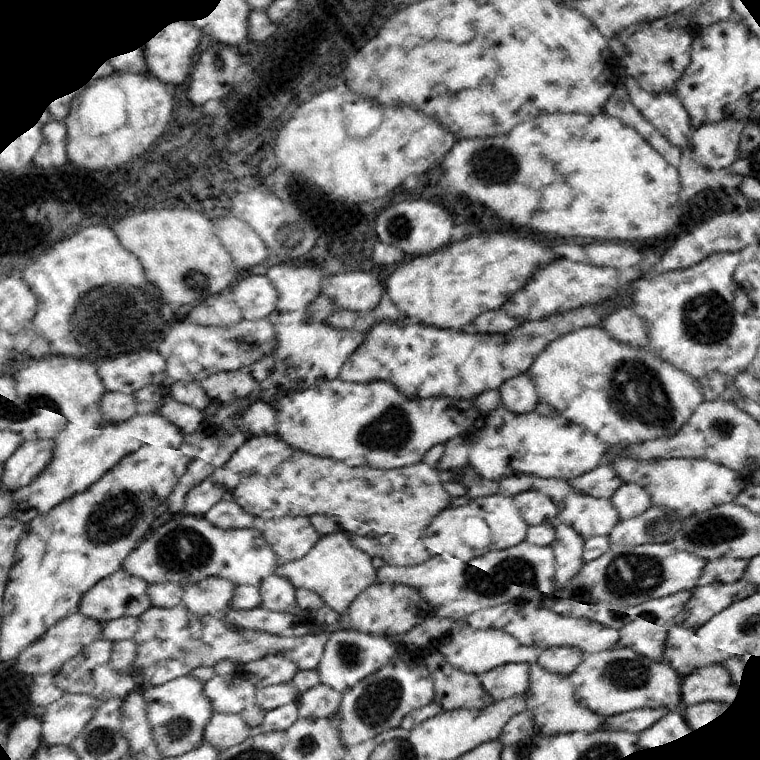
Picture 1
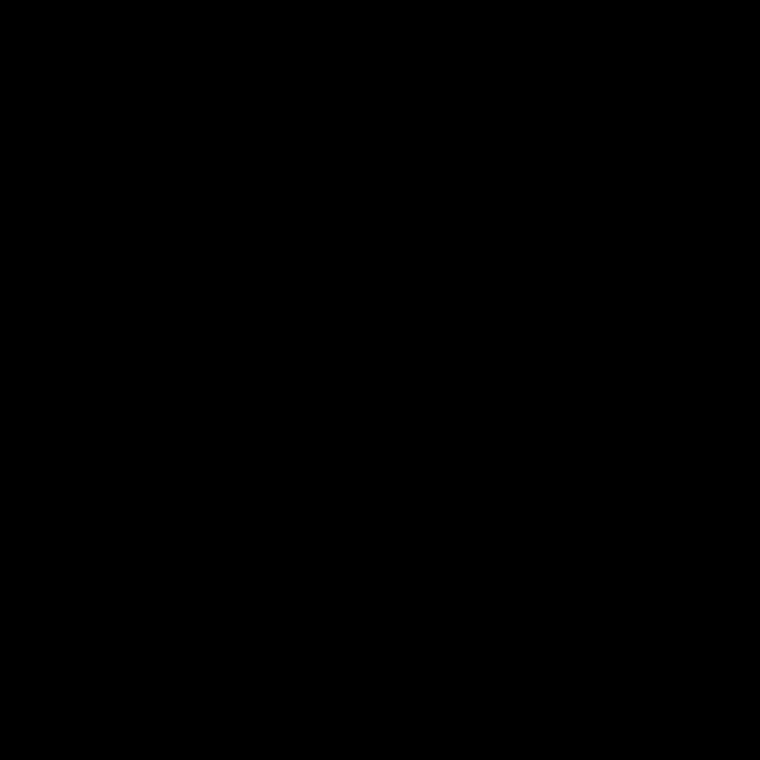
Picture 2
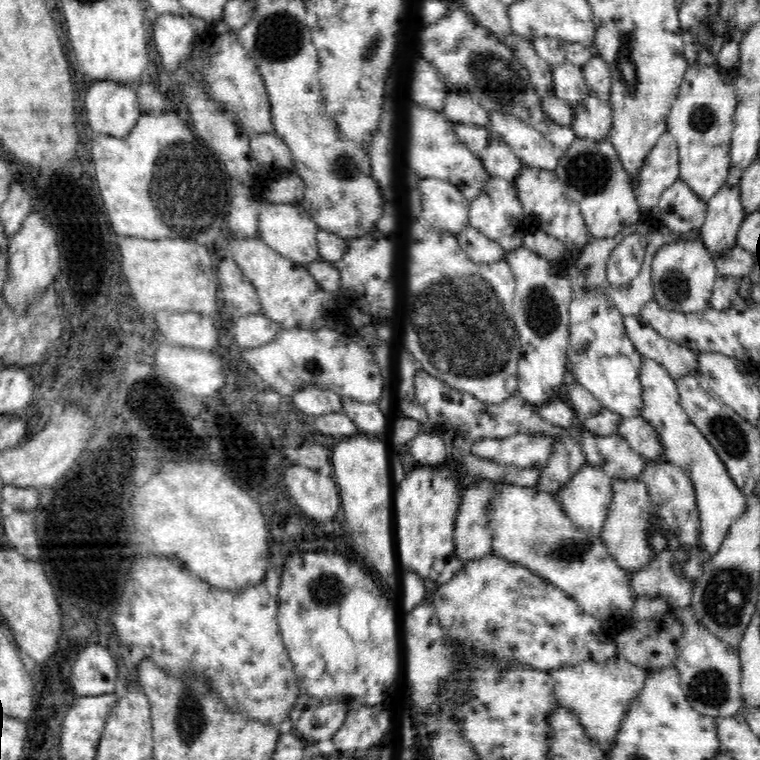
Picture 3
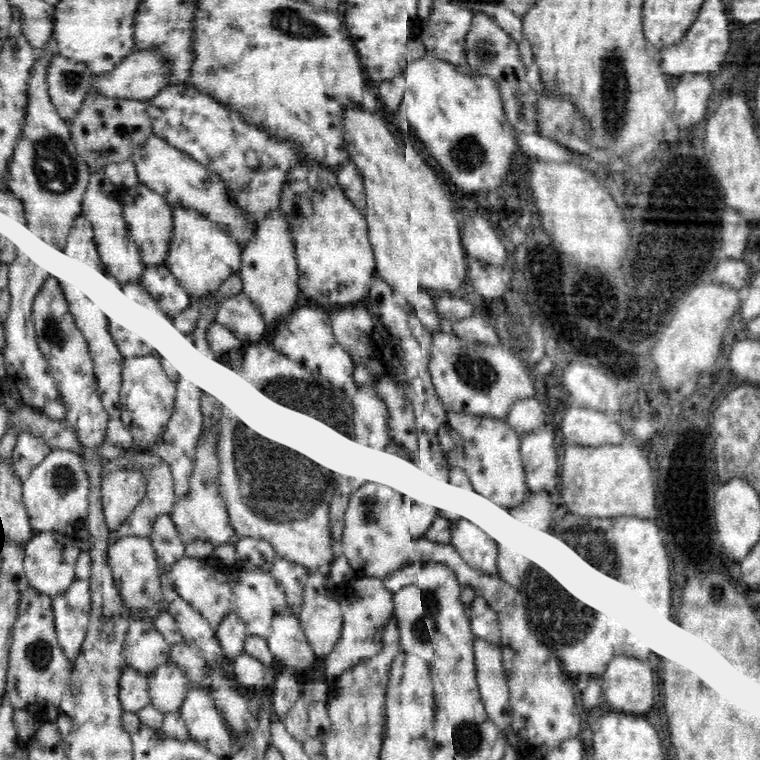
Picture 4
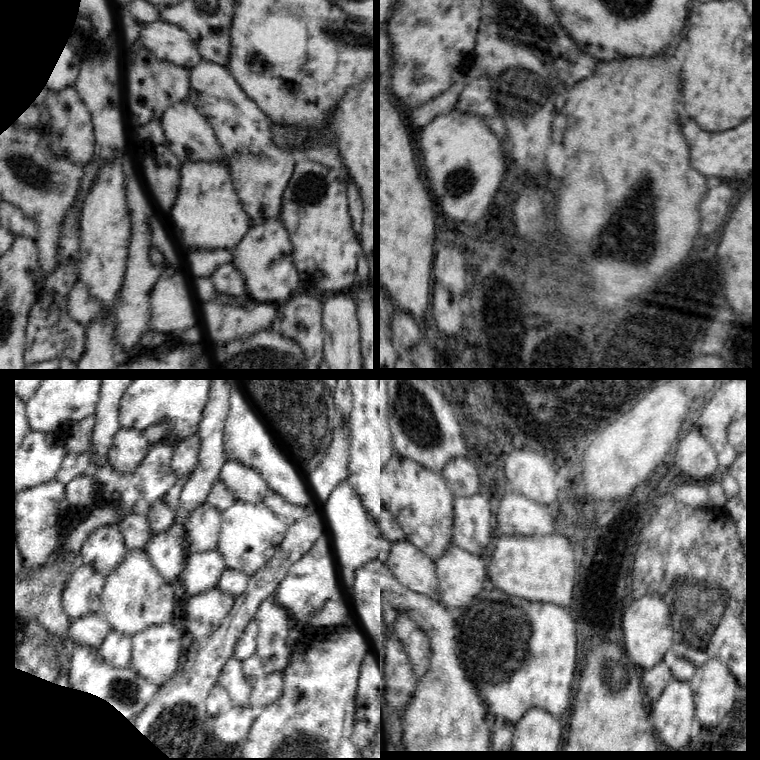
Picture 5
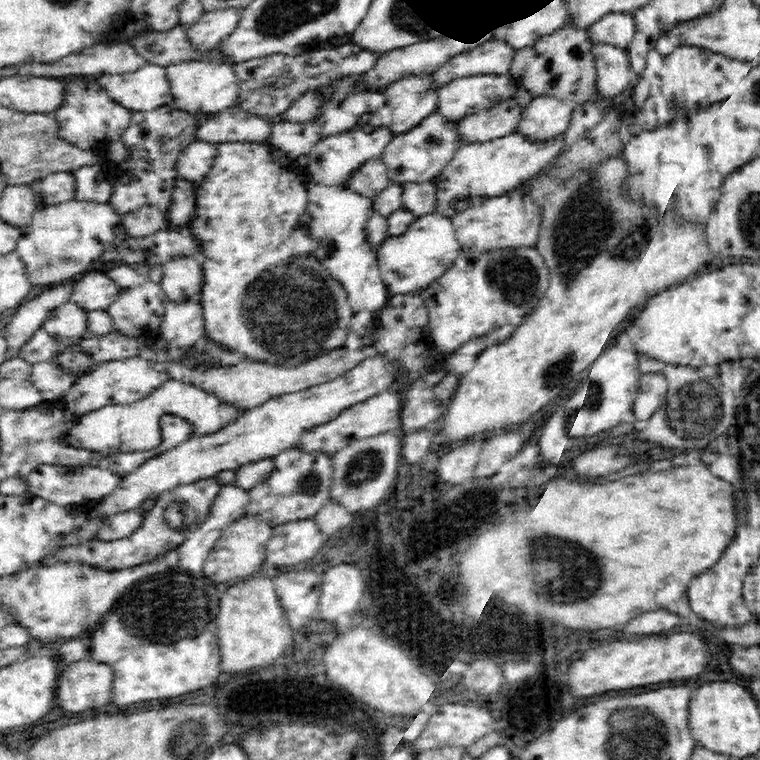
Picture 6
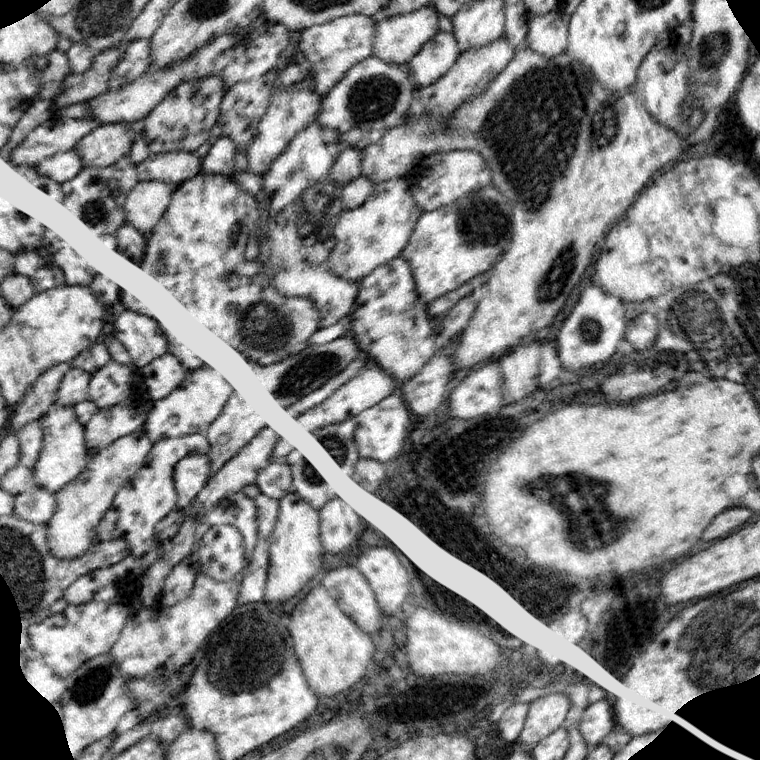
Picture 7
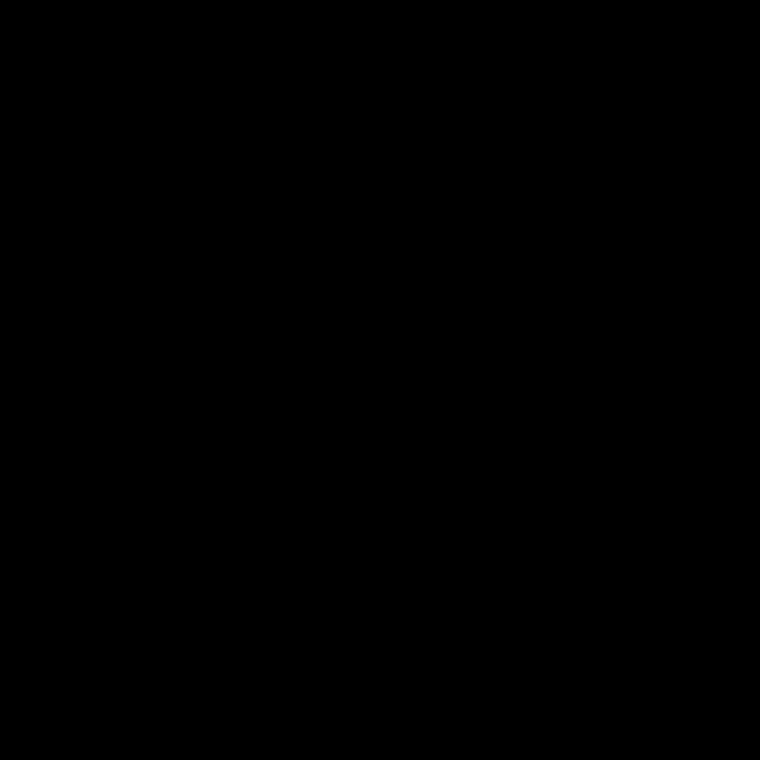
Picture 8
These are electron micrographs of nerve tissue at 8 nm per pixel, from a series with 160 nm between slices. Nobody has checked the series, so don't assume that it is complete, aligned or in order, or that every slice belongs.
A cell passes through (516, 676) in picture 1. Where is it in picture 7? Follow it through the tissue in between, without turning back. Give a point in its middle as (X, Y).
(105, 144)

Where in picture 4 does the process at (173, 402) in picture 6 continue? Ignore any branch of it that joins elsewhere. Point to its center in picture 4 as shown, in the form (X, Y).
(390, 521)

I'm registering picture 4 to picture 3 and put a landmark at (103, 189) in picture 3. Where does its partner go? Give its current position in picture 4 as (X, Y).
(667, 561)

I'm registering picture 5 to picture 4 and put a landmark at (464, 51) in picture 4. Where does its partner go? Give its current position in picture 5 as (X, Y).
(504, 83)

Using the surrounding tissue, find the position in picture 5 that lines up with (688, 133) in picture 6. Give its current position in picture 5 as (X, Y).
(233, 10)

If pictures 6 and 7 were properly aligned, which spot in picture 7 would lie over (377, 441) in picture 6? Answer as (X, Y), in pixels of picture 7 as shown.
(388, 406)

